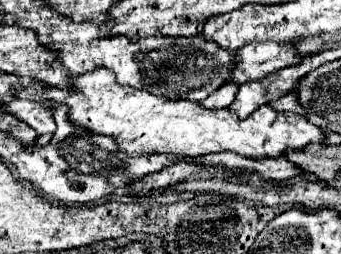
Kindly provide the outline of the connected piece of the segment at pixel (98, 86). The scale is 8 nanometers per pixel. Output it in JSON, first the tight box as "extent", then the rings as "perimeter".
{"extent":[16,67,324,159],"perimeter":[[[102,67],[70,79],[70,89],[56,89],[34,81],[32,85],[20,89],[16,97],[38,101],[48,109],[52,109],[52,105],[44,99],[44,95],[56,103],[68,105],[72,123],[80,123],[94,133],[114,137],[120,149],[128,155],[172,153],[180,157],[200,157],[206,153],[232,151],[252,159],[266,159],[284,155],[286,147],[298,151],[310,143],[324,143],[324,129],[312,125],[300,115],[278,113],[270,105],[262,105],[246,119],[238,119],[238,115],[234,115],[230,109],[210,111],[194,101],[172,101],[142,89],[120,85],[116,83],[114,73]]]}

